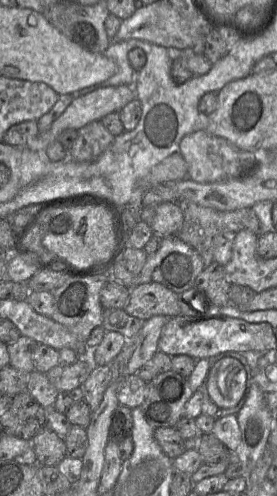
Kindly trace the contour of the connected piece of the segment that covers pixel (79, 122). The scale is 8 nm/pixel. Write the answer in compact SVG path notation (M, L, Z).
M136 85L103 87L75 98L46 132L39 133L30 146L23 147L35 148L44 155L44 149L55 141L62 131L79 130L92 121L99 121L110 113L119 112L135 99L137 99Z

